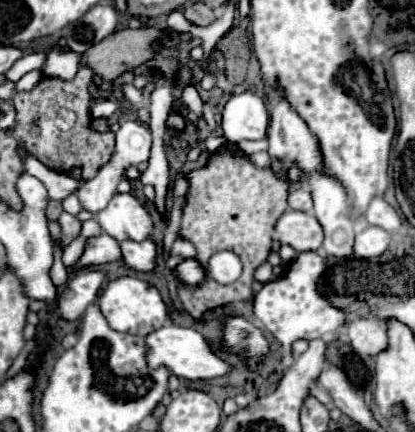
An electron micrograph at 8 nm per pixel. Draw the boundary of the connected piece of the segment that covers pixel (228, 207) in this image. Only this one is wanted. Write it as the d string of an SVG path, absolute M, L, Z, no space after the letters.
M222 147L220 151L216 151L214 155L210 155L206 167L196 169L192 173L186 175L190 189L186 195L186 207L184 207L184 215L182 215L182 227L180 227L180 237L190 241L196 247L198 259L208 259L212 253L222 251L222 249L230 249L234 251L242 261L244 261L244 271L240 275L238 281L230 283L230 285L220 285L214 279L206 279L200 287L196 289L178 289L180 301L184 305L184 311L192 317L192 319L202 319L206 311L218 309L218 307L226 307L230 303L240 303L240 301L248 301L248 295L254 295L252 291L252 283L254 283L254 271L268 259L270 249L272 249L272 231L276 221L280 219L280 215L288 209L286 205L286 197L288 197L288 183L282 181L280 177L276 177L270 169L258 169L252 165L252 161L248 157L238 157L234 153L230 153L226 147Z

